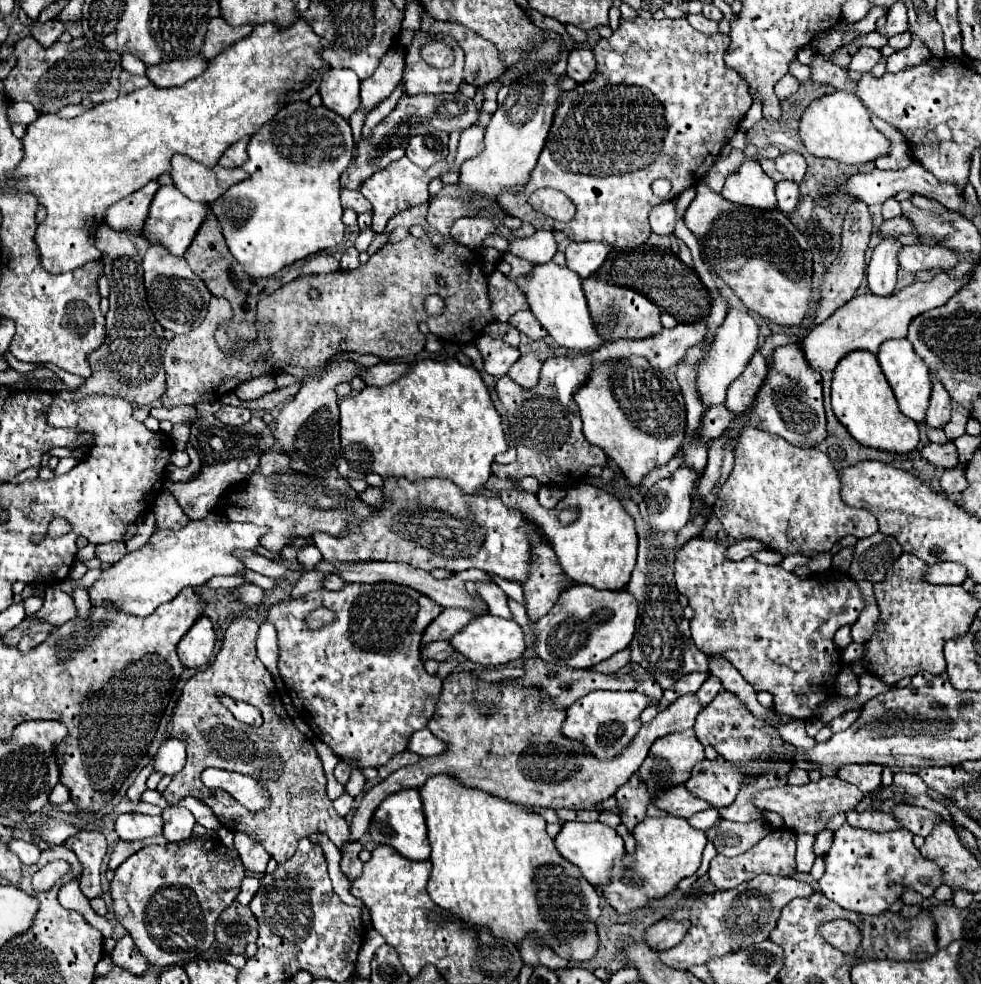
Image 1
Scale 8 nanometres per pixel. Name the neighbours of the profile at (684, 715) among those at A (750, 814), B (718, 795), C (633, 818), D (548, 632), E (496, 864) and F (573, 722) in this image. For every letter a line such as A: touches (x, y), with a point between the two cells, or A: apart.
A: touches (696, 716)
B: apart
C: touches (625, 782)
D: touches (564, 665)
E: touches (471, 787)
F: touches (583, 744)

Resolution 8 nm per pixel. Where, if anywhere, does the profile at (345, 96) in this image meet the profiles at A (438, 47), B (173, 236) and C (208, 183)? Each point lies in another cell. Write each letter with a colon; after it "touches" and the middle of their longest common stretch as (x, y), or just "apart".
A: apart
B: apart
C: apart

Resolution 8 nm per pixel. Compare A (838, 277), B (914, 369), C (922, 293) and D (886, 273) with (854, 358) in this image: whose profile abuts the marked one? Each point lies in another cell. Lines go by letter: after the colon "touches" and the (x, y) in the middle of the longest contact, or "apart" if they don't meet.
A: apart
B: touches (893, 392)
C: touches (853, 350)
D: apart

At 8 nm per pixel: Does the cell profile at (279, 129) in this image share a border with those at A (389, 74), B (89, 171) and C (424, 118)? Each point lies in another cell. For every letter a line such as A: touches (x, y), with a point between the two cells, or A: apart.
A: touches (353, 139)
B: touches (268, 121)
C: touches (342, 173)

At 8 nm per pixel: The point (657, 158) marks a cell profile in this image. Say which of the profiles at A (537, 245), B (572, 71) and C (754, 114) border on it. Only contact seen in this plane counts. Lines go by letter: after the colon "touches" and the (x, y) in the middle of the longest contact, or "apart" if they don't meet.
A: touches (545, 229)
B: touches (594, 67)
C: touches (744, 113)

